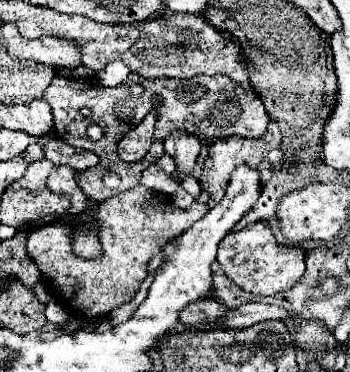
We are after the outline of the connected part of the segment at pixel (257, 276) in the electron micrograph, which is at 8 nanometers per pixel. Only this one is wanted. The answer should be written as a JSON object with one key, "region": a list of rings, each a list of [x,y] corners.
{"region":[[[249,224],[239,232],[231,232],[219,244],[217,262],[229,280],[239,288],[259,296],[271,296],[289,290],[305,272],[305,252],[301,246],[277,244],[267,224]]]}

